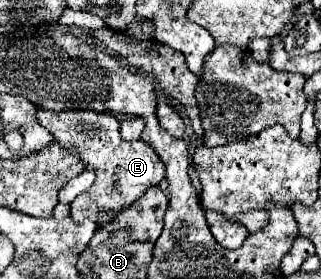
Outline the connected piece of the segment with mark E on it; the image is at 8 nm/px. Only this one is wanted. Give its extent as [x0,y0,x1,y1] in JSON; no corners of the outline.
[37,110,165,224]

